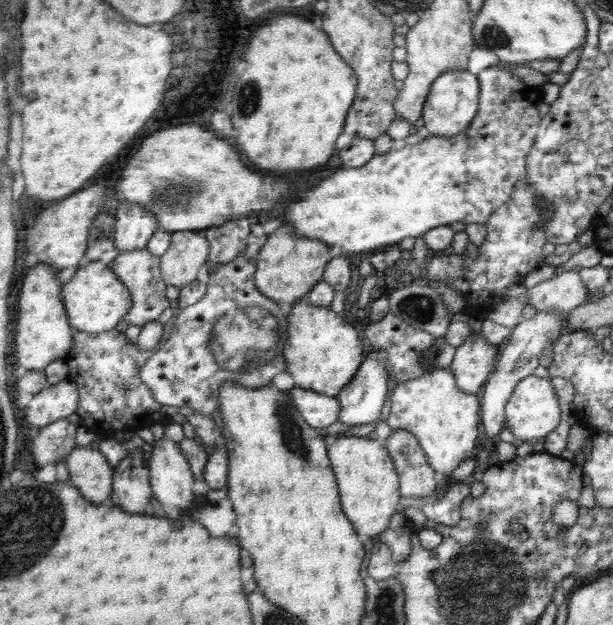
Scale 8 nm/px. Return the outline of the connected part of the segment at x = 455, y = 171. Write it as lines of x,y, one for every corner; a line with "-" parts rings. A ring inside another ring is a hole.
491,65
478,75
479,109
466,132
456,137
426,135
422,143
407,145
399,151
377,155
360,168
348,168
326,177
310,189
300,201
292,203
283,225
290,225
298,237
326,241
330,247
342,247
342,255
362,255
386,245
394,246
404,237
422,237
430,229
451,226
452,223
485,226
492,213
502,209
510,199
515,185
524,175
525,162
533,147
538,125
543,115
537,104
542,102
540,89
531,89
506,67

